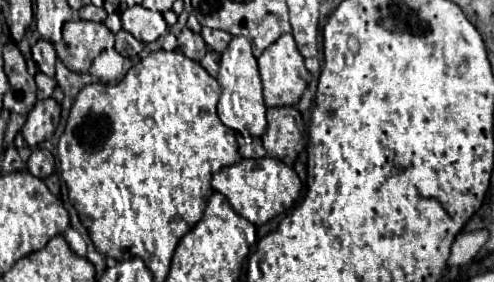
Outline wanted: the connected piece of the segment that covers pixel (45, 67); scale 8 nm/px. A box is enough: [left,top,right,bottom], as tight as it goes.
[31,40,57,77]

